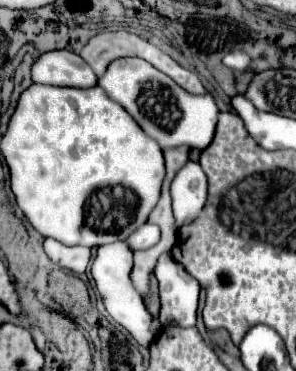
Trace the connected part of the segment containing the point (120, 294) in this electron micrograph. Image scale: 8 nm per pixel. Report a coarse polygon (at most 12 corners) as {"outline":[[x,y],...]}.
{"outline":[[143,224],[129,240],[105,244],[91,266],[111,318],[141,346],[153,316],[133,288],[131,256],[159,242]]}

